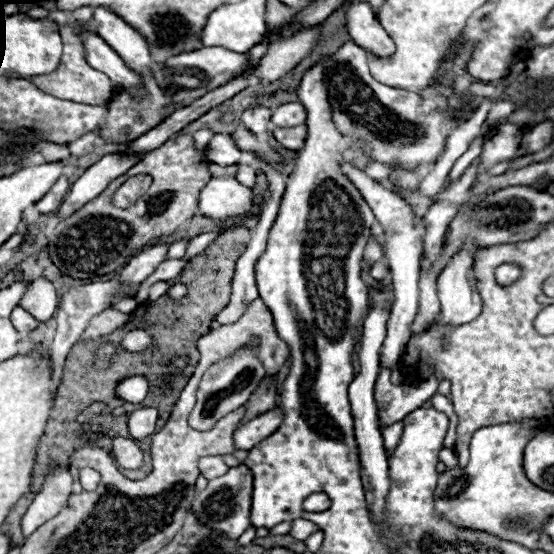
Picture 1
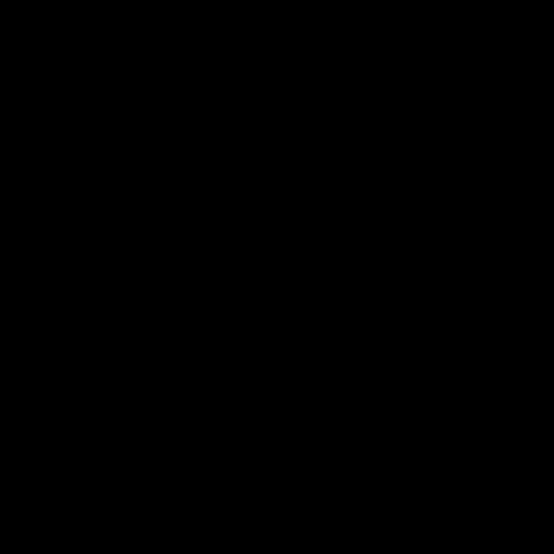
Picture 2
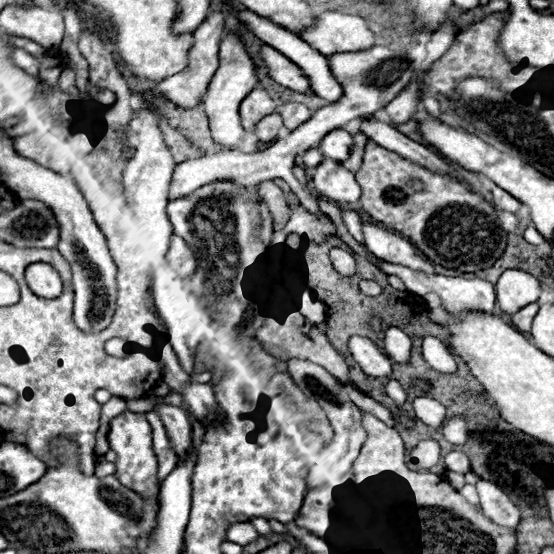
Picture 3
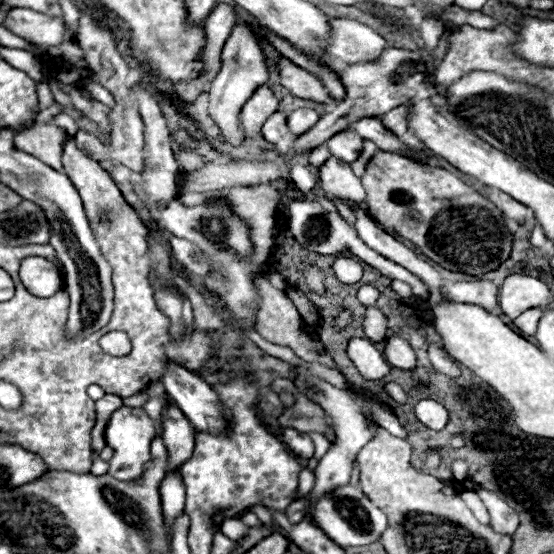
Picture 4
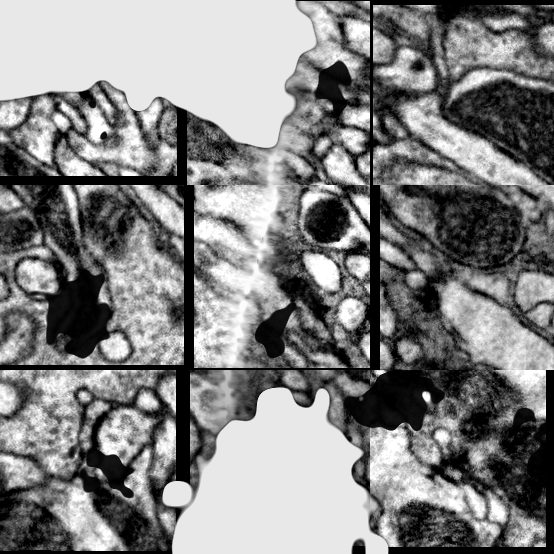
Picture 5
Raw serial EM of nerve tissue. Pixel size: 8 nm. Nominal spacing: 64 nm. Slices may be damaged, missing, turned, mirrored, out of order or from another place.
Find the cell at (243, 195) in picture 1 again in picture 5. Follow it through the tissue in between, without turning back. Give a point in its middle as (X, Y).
(340, 165)

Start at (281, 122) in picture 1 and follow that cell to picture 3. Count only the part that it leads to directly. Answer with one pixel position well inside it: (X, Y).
(257, 106)

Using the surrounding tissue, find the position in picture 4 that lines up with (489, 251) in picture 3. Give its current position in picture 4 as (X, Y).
(492, 255)

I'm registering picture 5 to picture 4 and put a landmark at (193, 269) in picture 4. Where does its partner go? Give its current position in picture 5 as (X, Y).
(202, 273)

